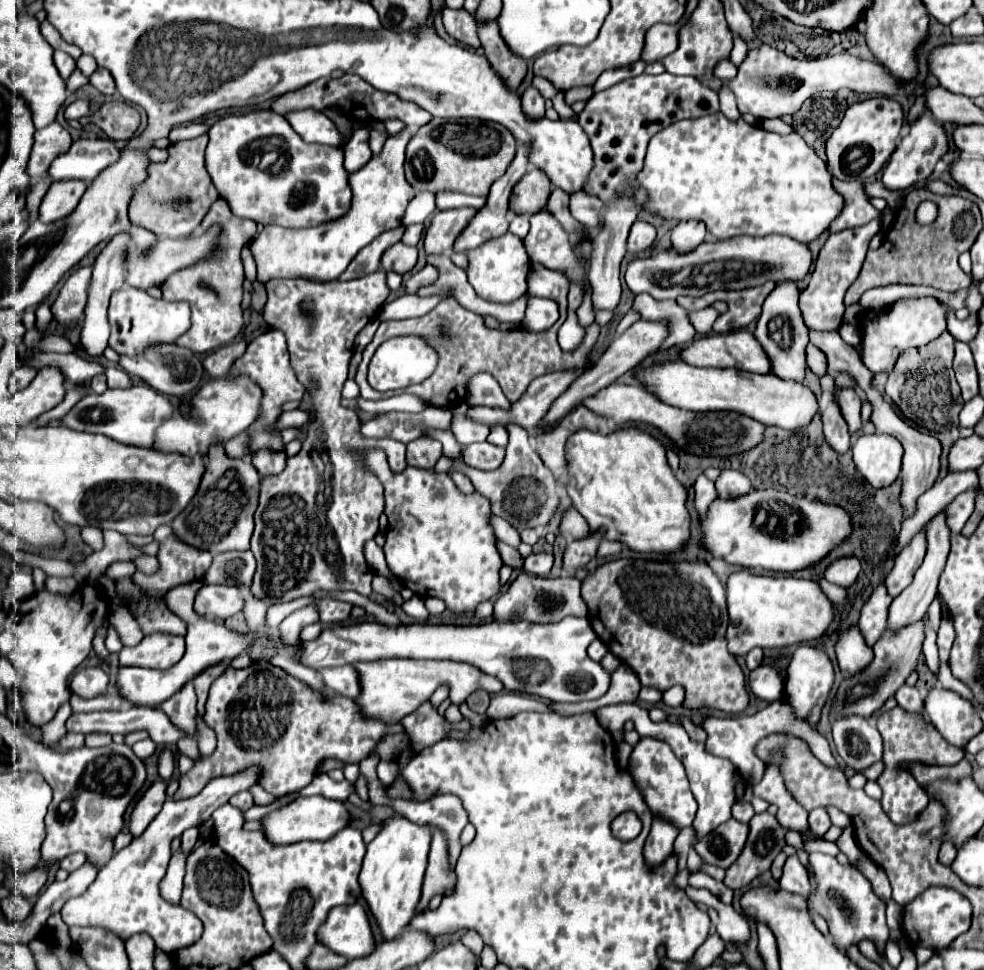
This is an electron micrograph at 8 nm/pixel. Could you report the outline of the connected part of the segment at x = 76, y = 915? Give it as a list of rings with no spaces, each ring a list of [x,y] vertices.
[[[249,766],[233,776],[213,778],[197,796],[185,800],[167,798],[163,810],[149,824],[149,828],[133,838],[129,846],[115,852],[115,856],[99,870],[95,882],[77,898],[71,898],[61,908],[61,918],[67,926],[105,926],[113,930],[117,936],[127,940],[137,932],[147,932],[155,940],[157,948],[173,954],[181,948],[195,944],[201,938],[203,926],[195,914],[181,906],[167,904],[159,896],[159,882],[167,872],[167,864],[171,858],[171,840],[179,838],[187,828],[197,827],[211,818],[213,810],[225,804],[233,794],[241,790],[249,790],[259,784],[261,778],[259,766]]]

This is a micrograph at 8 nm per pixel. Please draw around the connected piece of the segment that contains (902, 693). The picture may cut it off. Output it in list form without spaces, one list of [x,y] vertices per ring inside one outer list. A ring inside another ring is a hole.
[[[901,686],[895,694],[899,706],[911,714],[919,714],[921,718],[925,718],[925,696],[917,690],[917,688],[911,688],[911,686]]]

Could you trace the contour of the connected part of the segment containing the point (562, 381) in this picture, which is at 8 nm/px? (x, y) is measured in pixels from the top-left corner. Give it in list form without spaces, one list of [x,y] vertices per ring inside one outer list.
[[[585,368],[581,370],[563,370],[563,372],[551,372],[547,376],[539,376],[535,378],[529,386],[527,386],[527,392],[511,404],[509,410],[501,410],[501,408],[489,408],[489,406],[473,406],[469,408],[467,412],[467,418],[471,418],[473,422],[483,422],[485,426],[509,426],[509,424],[517,424],[517,426],[523,426],[525,430],[531,430],[535,428],[537,424],[541,424],[543,420],[543,414],[551,408],[551,402],[555,402],[555,398],[559,398],[559,394],[563,394],[571,382],[575,378],[579,378],[579,374],[583,374]]]

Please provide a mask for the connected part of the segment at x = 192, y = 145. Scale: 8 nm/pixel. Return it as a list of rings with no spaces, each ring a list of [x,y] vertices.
[[[199,136],[193,140],[175,142],[167,148],[169,158],[159,164],[147,166],[145,184],[135,190],[129,206],[129,220],[161,238],[179,238],[189,236],[197,230],[211,204],[219,198],[211,176],[205,170],[205,146],[209,138]]]

